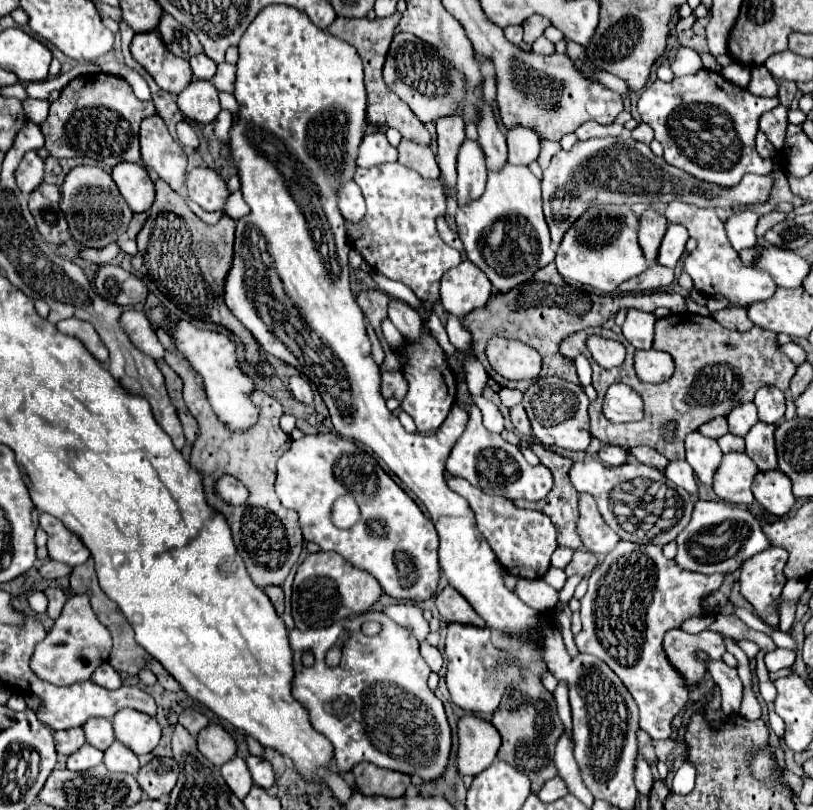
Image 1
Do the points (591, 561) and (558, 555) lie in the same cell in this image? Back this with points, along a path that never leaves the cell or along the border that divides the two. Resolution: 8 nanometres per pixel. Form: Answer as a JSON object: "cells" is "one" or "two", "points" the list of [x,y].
{"cells":"two","points":[[563,568],[566,568],[566,565],[568,565],[568,563],[570,563],[570,561],[572,560],[574,550]]}

